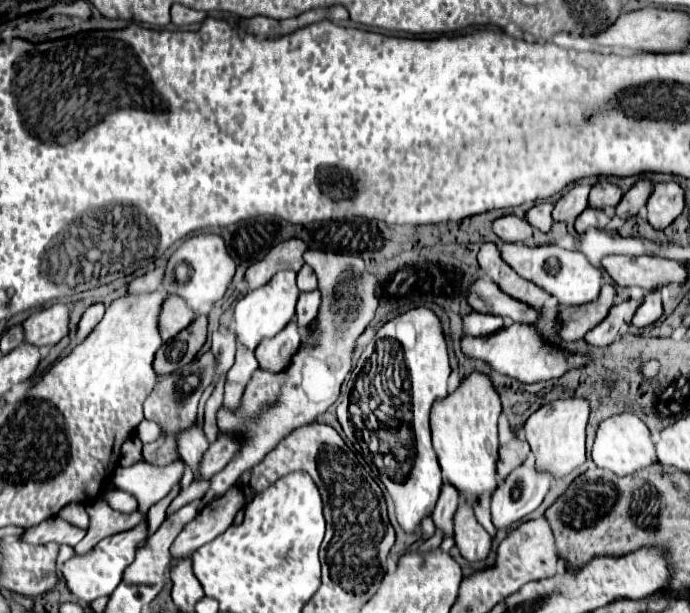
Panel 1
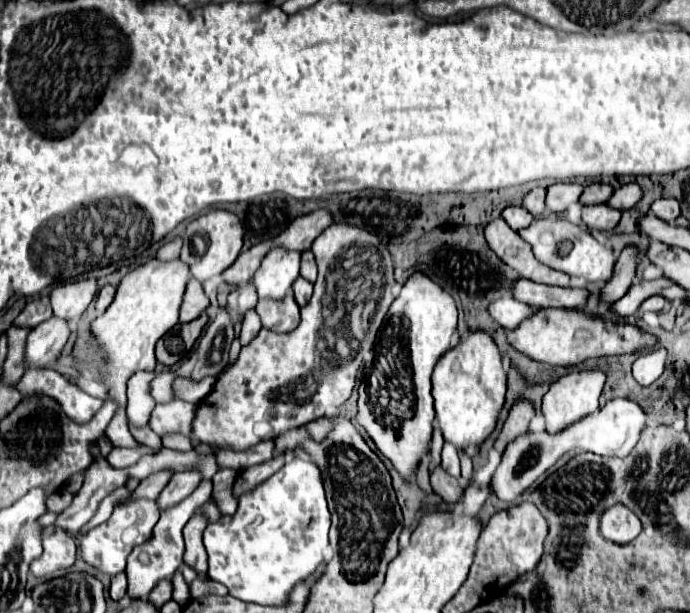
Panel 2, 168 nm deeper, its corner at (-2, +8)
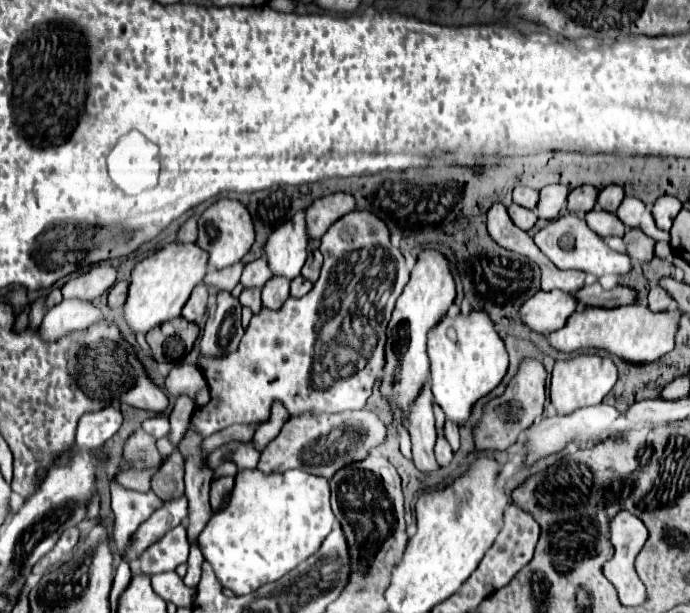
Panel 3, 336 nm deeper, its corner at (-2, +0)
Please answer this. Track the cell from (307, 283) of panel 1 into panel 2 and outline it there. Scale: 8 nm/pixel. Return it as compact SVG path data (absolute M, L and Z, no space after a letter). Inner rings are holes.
M308 250L308 252L302 252L300 276L306 278L308 282L314 282L314 280L316 280L316 262L314 262L314 254L312 254L310 250Z

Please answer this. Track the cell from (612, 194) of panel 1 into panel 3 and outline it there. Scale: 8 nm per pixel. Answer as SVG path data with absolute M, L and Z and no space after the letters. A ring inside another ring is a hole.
M580 186L568 194L568 210L572 212L590 212L596 206L598 190L594 186Z

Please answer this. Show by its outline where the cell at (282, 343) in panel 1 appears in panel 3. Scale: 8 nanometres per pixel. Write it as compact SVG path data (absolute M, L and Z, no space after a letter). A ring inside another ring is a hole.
M272 276L262 288L262 304L268 308L278 308L290 296L290 282L284 276Z

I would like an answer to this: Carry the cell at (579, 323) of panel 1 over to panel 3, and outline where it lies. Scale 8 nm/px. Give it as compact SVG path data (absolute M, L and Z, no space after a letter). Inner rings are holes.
M630 228L626 234L626 252L630 254L632 260L638 260L638 262L652 260L654 244L656 240L650 238L648 234L642 234L640 228Z

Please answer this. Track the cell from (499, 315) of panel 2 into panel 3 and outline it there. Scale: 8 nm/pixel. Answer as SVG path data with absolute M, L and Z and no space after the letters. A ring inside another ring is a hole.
M550 290L550 292L536 292L530 300L522 306L522 320L526 326L530 326L534 332L540 334L552 334L554 330L560 330L570 314L578 310L580 302L562 290Z

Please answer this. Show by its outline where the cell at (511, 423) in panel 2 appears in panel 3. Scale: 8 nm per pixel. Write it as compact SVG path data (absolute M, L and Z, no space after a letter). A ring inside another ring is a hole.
M524 358L518 366L516 376L508 382L502 396L492 398L482 408L482 418L472 428L474 444L478 450L506 450L510 448L518 434L532 426L534 418L542 414L542 406L546 400L546 368L536 358Z

